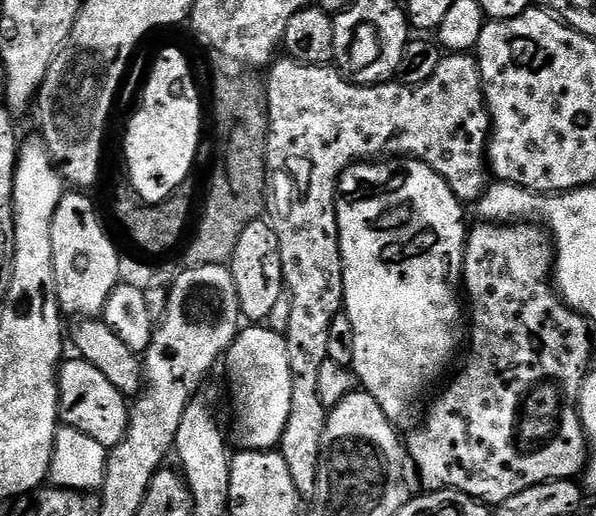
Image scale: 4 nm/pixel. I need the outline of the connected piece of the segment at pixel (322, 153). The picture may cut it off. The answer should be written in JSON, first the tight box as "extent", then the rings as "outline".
{"extent":[265,52,491,495],"outline":[[[446,52],[441,58],[439,67],[435,67],[435,75],[431,75],[431,79],[427,79],[427,83],[419,83],[418,85],[402,85],[400,83],[382,83],[380,85],[356,85],[346,79],[335,67],[329,65],[305,65],[301,61],[294,61],[292,57],[285,55],[280,59],[274,60],[272,64],[268,66],[267,74],[267,92],[269,95],[269,137],[265,140],[265,171],[267,174],[267,220],[270,225],[273,226],[275,235],[279,235],[279,255],[281,256],[281,262],[283,263],[283,279],[285,280],[285,293],[291,303],[291,319],[287,319],[287,327],[283,334],[285,342],[287,343],[287,363],[291,367],[291,415],[287,415],[287,427],[283,427],[283,435],[281,436],[281,444],[279,446],[279,452],[283,455],[283,459],[287,459],[287,467],[291,467],[291,479],[295,479],[295,487],[298,493],[302,495],[312,495],[317,486],[317,468],[319,467],[319,459],[321,458],[321,440],[323,439],[323,431],[325,430],[325,419],[327,416],[327,410],[319,399],[319,367],[323,367],[325,361],[330,360],[331,353],[329,353],[329,332],[333,329],[333,320],[338,316],[342,316],[345,307],[345,288],[343,287],[343,263],[341,262],[341,248],[339,247],[339,231],[337,230],[337,181],[343,175],[343,171],[347,171],[347,167],[356,165],[359,161],[368,161],[370,159],[380,158],[382,155],[388,155],[390,158],[404,159],[408,156],[416,157],[418,161],[426,161],[431,168],[437,172],[438,175],[443,178],[444,181],[449,184],[451,191],[462,203],[469,203],[469,201],[477,201],[481,196],[484,198],[487,193],[487,185],[485,189],[485,173],[487,177],[487,146],[489,144],[489,134],[491,132],[491,122],[489,120],[489,109],[485,105],[484,93],[481,90],[481,72],[477,66],[476,56],[469,53],[451,53]]]}

